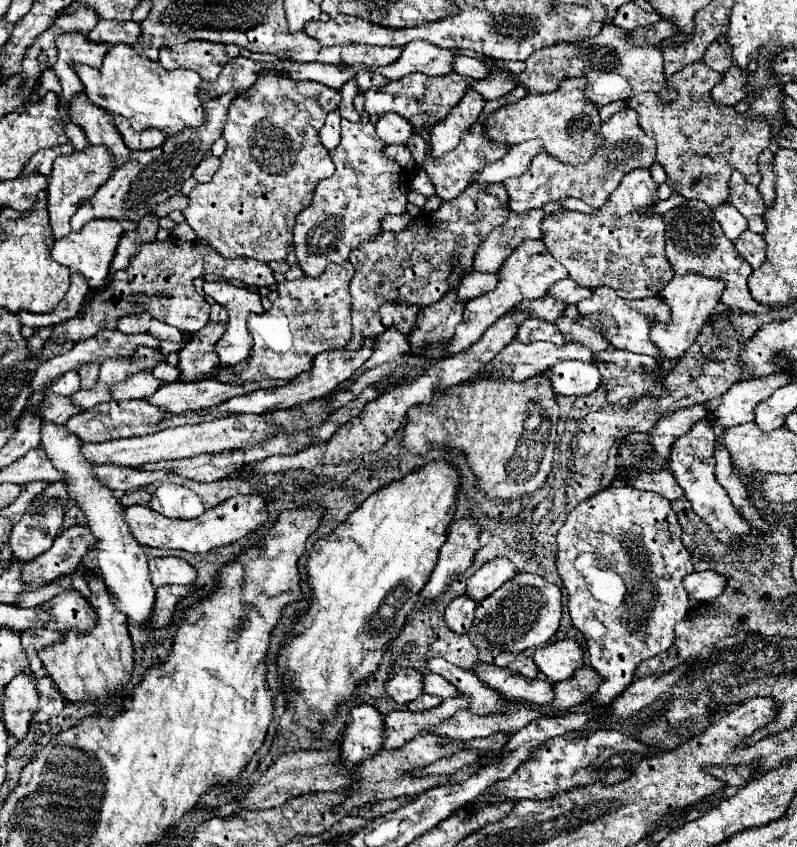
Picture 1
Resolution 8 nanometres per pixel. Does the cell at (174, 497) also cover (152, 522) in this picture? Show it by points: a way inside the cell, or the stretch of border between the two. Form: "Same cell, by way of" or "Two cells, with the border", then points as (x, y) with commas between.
Two cells, with the border (148, 506), (154, 512), (160, 513), (165, 517), (182, 520), (199, 518), (206, 510)

